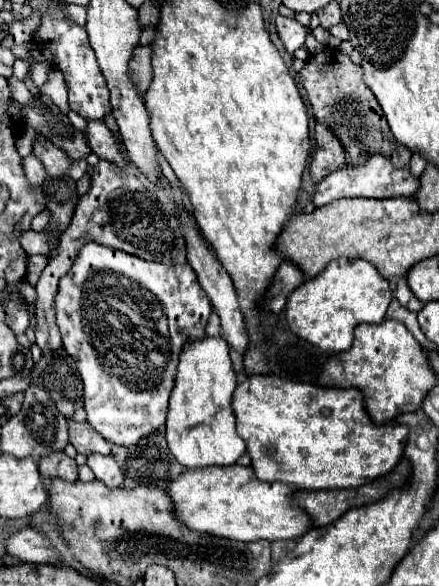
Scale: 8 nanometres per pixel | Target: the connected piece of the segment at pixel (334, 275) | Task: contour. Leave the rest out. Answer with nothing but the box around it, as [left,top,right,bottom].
[285,259,393,351]

